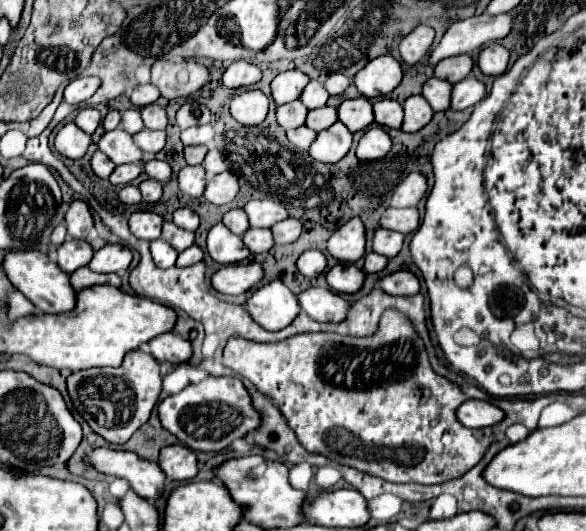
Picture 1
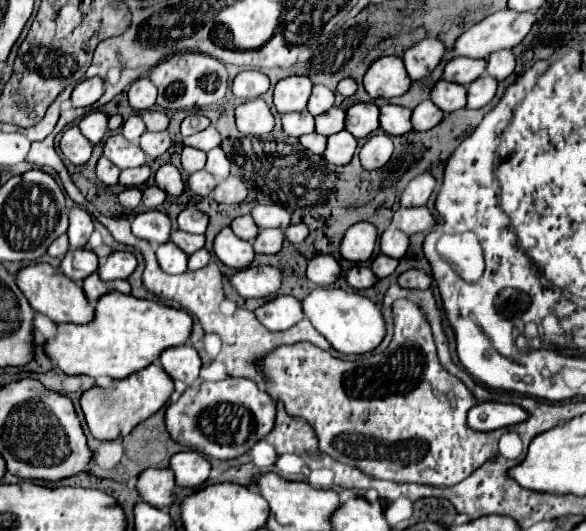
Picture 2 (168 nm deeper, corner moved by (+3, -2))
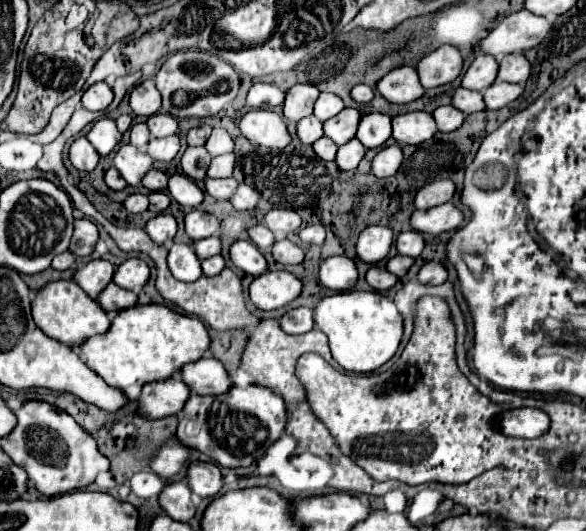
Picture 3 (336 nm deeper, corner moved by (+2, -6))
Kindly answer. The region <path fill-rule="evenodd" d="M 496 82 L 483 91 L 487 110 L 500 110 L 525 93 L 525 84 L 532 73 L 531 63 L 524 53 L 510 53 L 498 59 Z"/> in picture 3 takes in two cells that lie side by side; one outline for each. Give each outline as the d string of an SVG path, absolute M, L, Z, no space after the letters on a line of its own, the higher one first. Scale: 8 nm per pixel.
M510 53L498 59L497 81L526 84L532 73L531 63L524 53Z
M497 81L483 91L487 110L500 110L525 93L525 84Z

